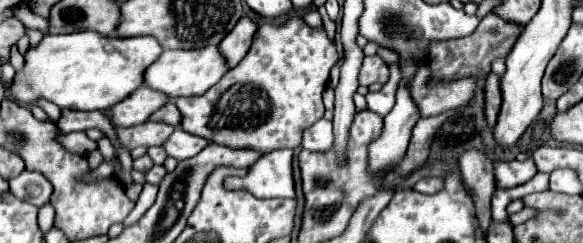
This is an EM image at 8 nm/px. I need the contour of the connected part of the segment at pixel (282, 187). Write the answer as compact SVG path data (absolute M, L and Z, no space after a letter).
M272 150L256 162L256 166L250 166L248 176L244 176L244 188L252 192L256 198L296 198L294 192L294 178L292 178L292 150Z

